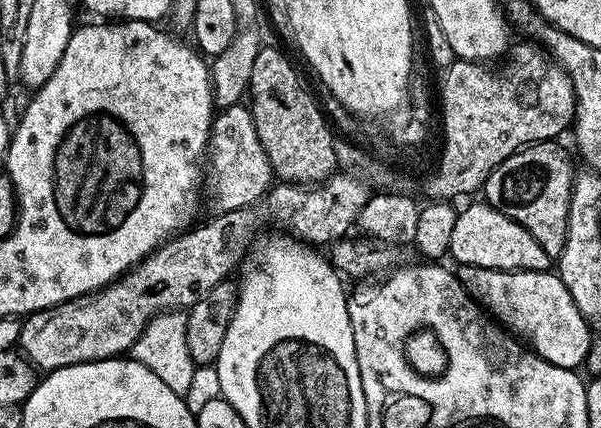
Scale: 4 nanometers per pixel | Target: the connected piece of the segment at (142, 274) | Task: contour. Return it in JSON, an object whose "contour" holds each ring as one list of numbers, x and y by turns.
{"contour":[[340,171,320,185,274,184,260,203,210,216,210,221,202,225,194,224,153,250,110,285,50,309,28,314,21,321,20,352,37,371,110,361,113,357,128,354,151,319,160,313,188,311,192,305,199,303,199,299,203,299,203,295,207,295,207,291,211,291,211,287,230,280,241,256,243,261,250,252,249,240,265,220,274,221,281,228,278,230,310,246,328,246,350,232,349,225,351,229,370,196,368,184]]}

